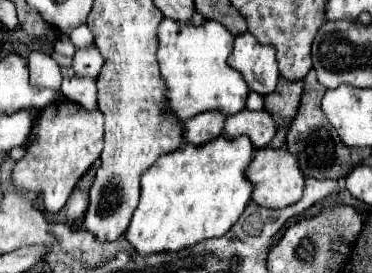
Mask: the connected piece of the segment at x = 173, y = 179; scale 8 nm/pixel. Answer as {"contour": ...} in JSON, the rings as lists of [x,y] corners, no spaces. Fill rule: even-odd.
{"contour":[[[223,136],[203,144],[191,146],[185,144],[179,150],[161,156],[143,176],[141,176],[141,198],[133,212],[133,218],[125,230],[127,242],[135,248],[137,254],[147,256],[155,252],[177,252],[189,246],[195,246],[203,240],[217,238],[225,234],[241,216],[245,206],[251,200],[251,182],[245,178],[245,168],[255,156],[255,148],[251,146],[249,138],[235,138],[227,140]]]}

